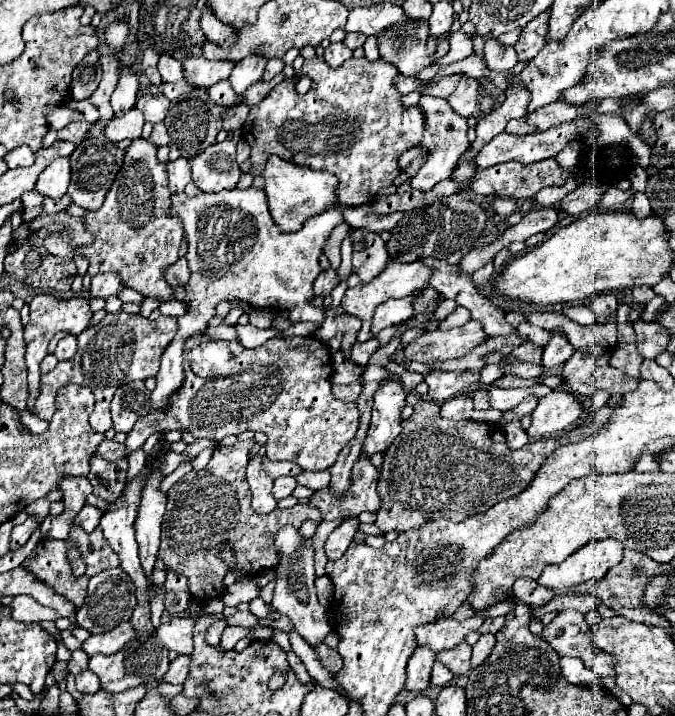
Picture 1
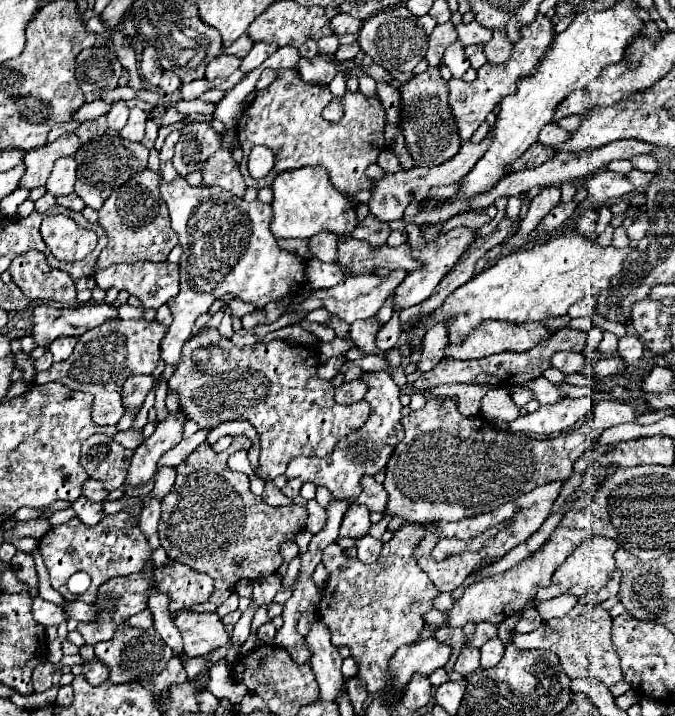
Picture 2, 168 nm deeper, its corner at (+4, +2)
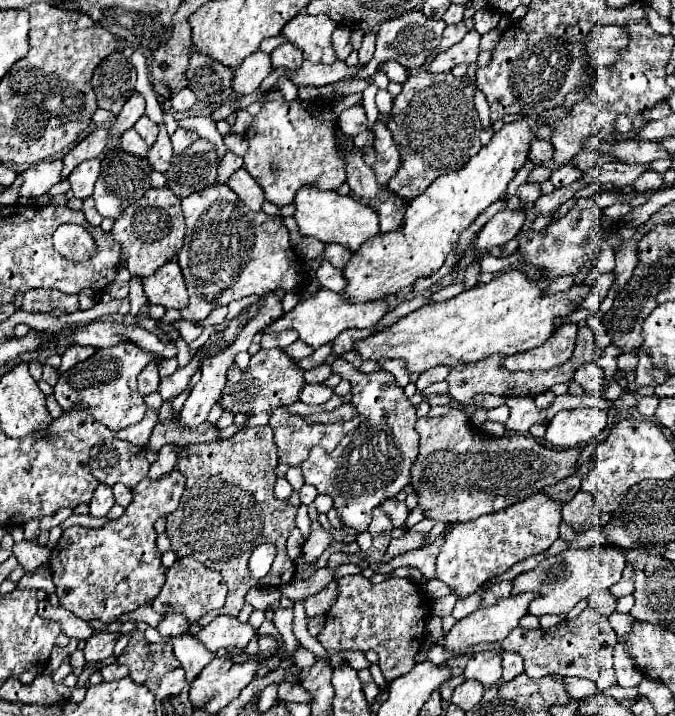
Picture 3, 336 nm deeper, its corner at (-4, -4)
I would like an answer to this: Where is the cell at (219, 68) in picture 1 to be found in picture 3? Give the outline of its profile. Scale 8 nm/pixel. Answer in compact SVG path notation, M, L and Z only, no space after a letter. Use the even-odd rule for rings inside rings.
M263 51L251 53L241 63L241 67L235 71L235 77L233 77L233 89L235 89L235 93L237 95L253 93L271 71L273 71L273 65L271 65L269 53L263 53Z

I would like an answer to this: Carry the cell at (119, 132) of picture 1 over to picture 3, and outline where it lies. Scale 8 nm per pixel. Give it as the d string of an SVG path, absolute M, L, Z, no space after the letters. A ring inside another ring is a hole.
M143 115L135 125L133 125L133 129L141 135L141 139L151 147L155 141L157 141L157 133L159 133L159 127L147 117L147 115Z

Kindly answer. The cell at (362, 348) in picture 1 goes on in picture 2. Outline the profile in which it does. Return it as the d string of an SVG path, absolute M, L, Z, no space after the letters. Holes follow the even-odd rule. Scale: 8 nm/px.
M341 355L336 358L329 359L326 363L323 363L323 365L319 365L319 375L323 377L323 379L331 379L331 377L335 377L339 371L341 371L341 367L343 365L347 365L349 361L345 359L345 355Z

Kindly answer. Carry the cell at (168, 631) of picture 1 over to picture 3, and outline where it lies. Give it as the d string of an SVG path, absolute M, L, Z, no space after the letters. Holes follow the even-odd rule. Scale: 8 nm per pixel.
M221 615L213 619L207 627L203 627L197 633L197 639L209 649L217 651L221 647L245 647L253 637L257 629L251 623L241 623L237 617Z

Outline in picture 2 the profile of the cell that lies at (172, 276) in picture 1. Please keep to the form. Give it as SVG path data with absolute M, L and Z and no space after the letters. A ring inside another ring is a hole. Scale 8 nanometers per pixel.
M137 261L133 265L125 265L125 263L111 265L105 271L101 271L95 277L95 281L97 281L97 287L101 287L105 291L111 289L111 287L115 287L119 291L125 289L131 295L135 295L143 303L143 307L157 309L157 307L161 307L163 303L167 303L171 297L175 297L179 293L179 263L169 263L169 261L165 261L165 263Z

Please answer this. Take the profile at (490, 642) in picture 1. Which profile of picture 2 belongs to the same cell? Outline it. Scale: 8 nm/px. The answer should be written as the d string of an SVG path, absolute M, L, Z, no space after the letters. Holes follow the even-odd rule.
M499 637L489 639L481 649L481 667L493 667L499 663L499 659L503 657L503 643Z

